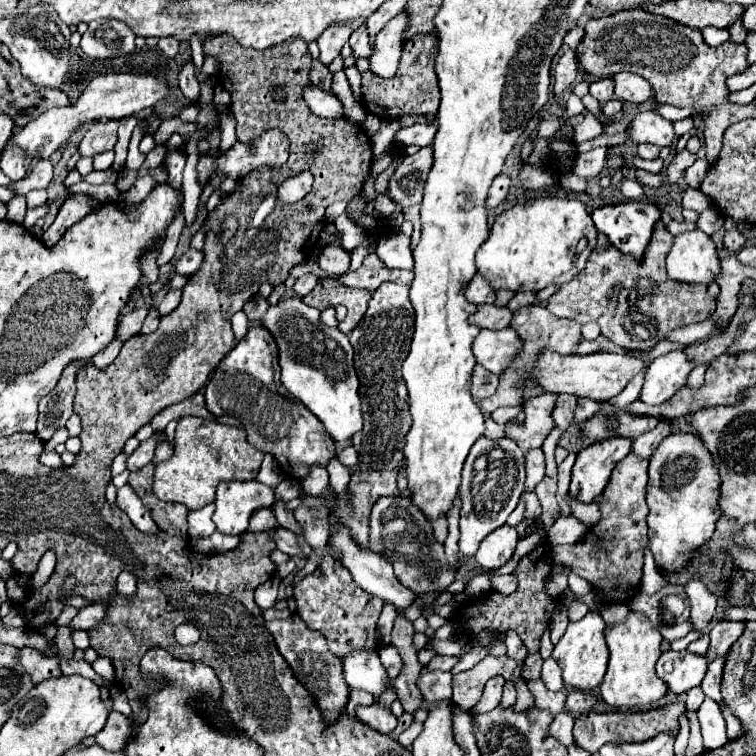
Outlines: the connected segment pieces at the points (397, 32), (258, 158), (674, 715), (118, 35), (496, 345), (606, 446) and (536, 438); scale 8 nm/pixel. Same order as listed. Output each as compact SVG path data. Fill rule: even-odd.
M399 13L375 37L375 49L373 49L373 55L369 59L369 69L375 75L385 77L385 79L395 77L397 65L399 65L399 57L401 57L401 49L403 49L401 37L403 37L405 27L407 27L407 15Z
M271 129L251 143L235 143L235 147L231 147L229 153L219 155L217 159L201 157L197 165L199 183L205 185L211 173L241 179L243 175L261 165L281 167L287 161L287 157L289 157L289 139L285 137L283 131Z
M675 701L657 709L649 709L649 711L611 711L611 713L583 713L575 719L575 727L573 727L573 737L575 743L579 747L583 747L589 753L599 751L599 747L603 743L633 743L633 741L647 741L651 737L655 737L661 731L673 731L679 733L679 715L685 713L685 703Z
M95 19L81 39L81 49L91 59L119 57L135 49L135 33L117 19Z
M511 327L501 331L481 329L481 333L473 341L473 355L477 363L495 375L503 373L521 349L523 341Z
M615 437L579 451L571 475L571 497L583 503L595 501L609 483L615 465L629 455L631 443L631 439Z
M545 393L545 395L533 397L533 399L521 403L521 409L525 411L527 419L519 427L509 423L509 433L519 433L519 447L523 451L541 447L545 437L549 435L549 431L555 427L553 419L551 419L555 399L557 399L555 393Z

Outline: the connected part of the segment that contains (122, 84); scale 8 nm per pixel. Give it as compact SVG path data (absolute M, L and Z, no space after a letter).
M101 75L93 79L87 89L81 93L77 103L61 109L49 109L37 119L29 121L13 139L15 143L25 149L35 161L49 159L53 151L57 151L69 135L85 123L91 123L95 119L107 117L107 119L123 119L129 115L139 115L143 109L153 107L169 93L169 81L165 77L155 75Z

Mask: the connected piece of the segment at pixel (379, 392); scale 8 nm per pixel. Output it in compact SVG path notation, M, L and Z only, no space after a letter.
M383 283L373 293L365 317L349 335L355 349L355 369L365 425L361 433L351 437L359 463L351 471L347 499L337 495L337 517L333 517L333 525L349 527L353 541L361 547L369 547L369 509L373 507L373 501L377 501L377 497L401 495L397 489L397 473L403 465L405 433L411 427L409 395L401 377L401 363L409 353L413 325L415 313L409 301L409 287L403 283Z

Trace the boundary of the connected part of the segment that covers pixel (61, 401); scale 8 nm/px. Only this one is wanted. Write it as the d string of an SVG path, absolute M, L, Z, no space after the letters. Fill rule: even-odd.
M73 361L67 365L51 393L47 393L39 401L39 421L37 421L37 437L41 441L49 441L53 433L65 427L65 421L73 413L73 397L75 397L75 377L81 367L89 365L89 361Z

